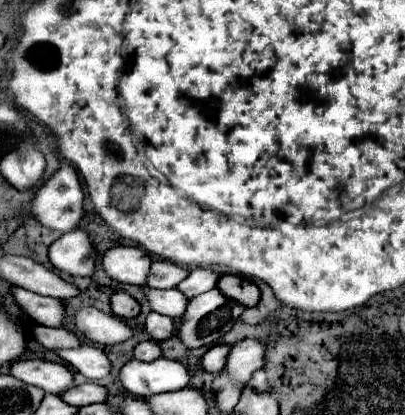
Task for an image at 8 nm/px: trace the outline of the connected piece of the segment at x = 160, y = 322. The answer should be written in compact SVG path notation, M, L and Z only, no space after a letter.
M152 311L146 319L146 331L150 333L150 337L154 341L164 341L164 339L170 339L172 333L174 333L174 321L170 317L164 317L156 311Z

